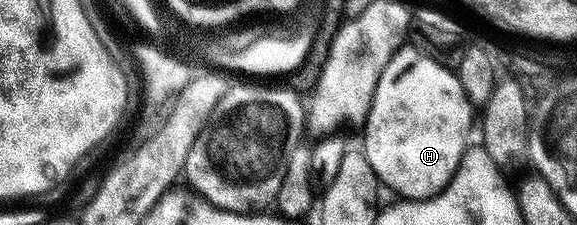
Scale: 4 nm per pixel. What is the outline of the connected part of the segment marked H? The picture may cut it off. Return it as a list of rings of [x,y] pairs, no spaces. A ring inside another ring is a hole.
[[[403,47],[399,49],[398,54],[388,63],[388,67],[384,67],[384,71],[380,75],[380,83],[376,83],[376,91],[370,104],[370,113],[366,117],[366,124],[364,126],[364,132],[366,132],[364,152],[379,182],[385,188],[387,185],[392,192],[399,193],[397,196],[402,199],[425,199],[427,197],[435,197],[435,195],[441,193],[446,188],[446,184],[453,179],[454,173],[458,169],[458,164],[462,161],[462,156],[466,154],[468,148],[466,136],[470,133],[470,112],[472,112],[470,100],[464,95],[464,87],[460,83],[455,70],[436,63],[436,59],[424,55],[416,48]]]

